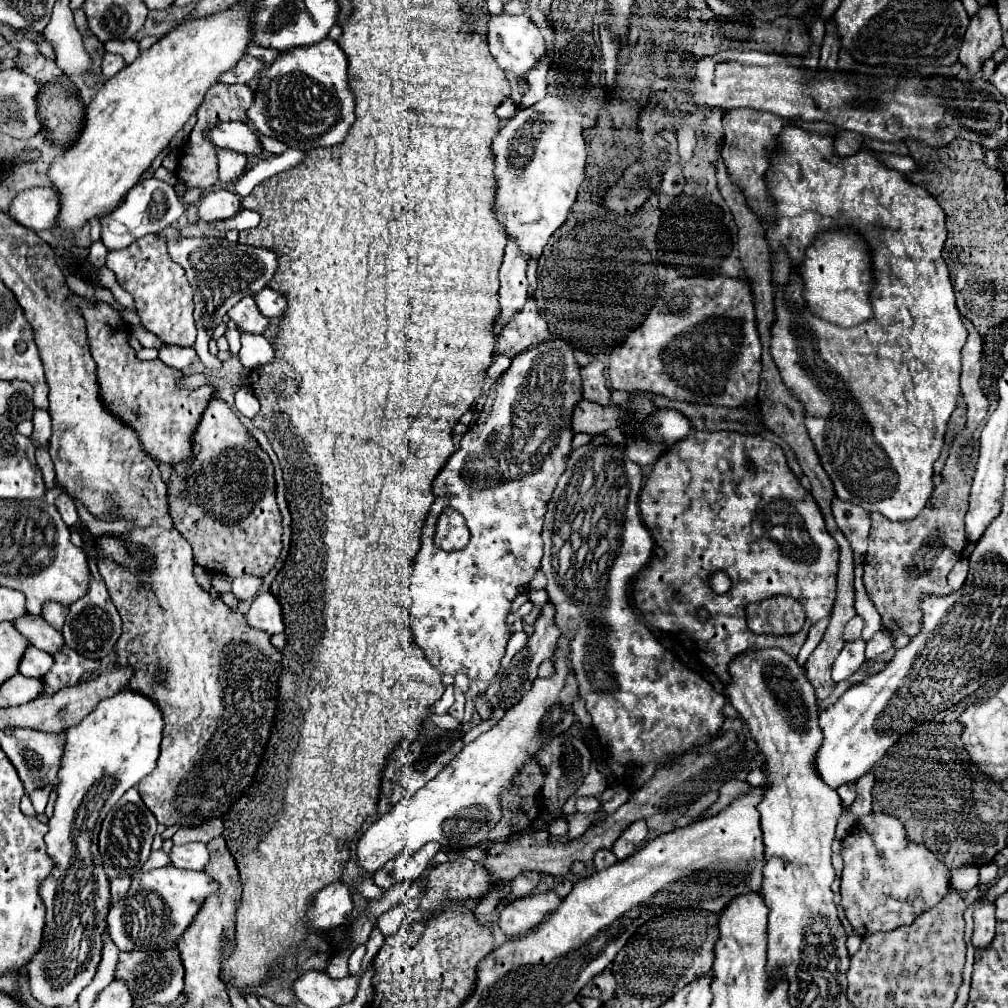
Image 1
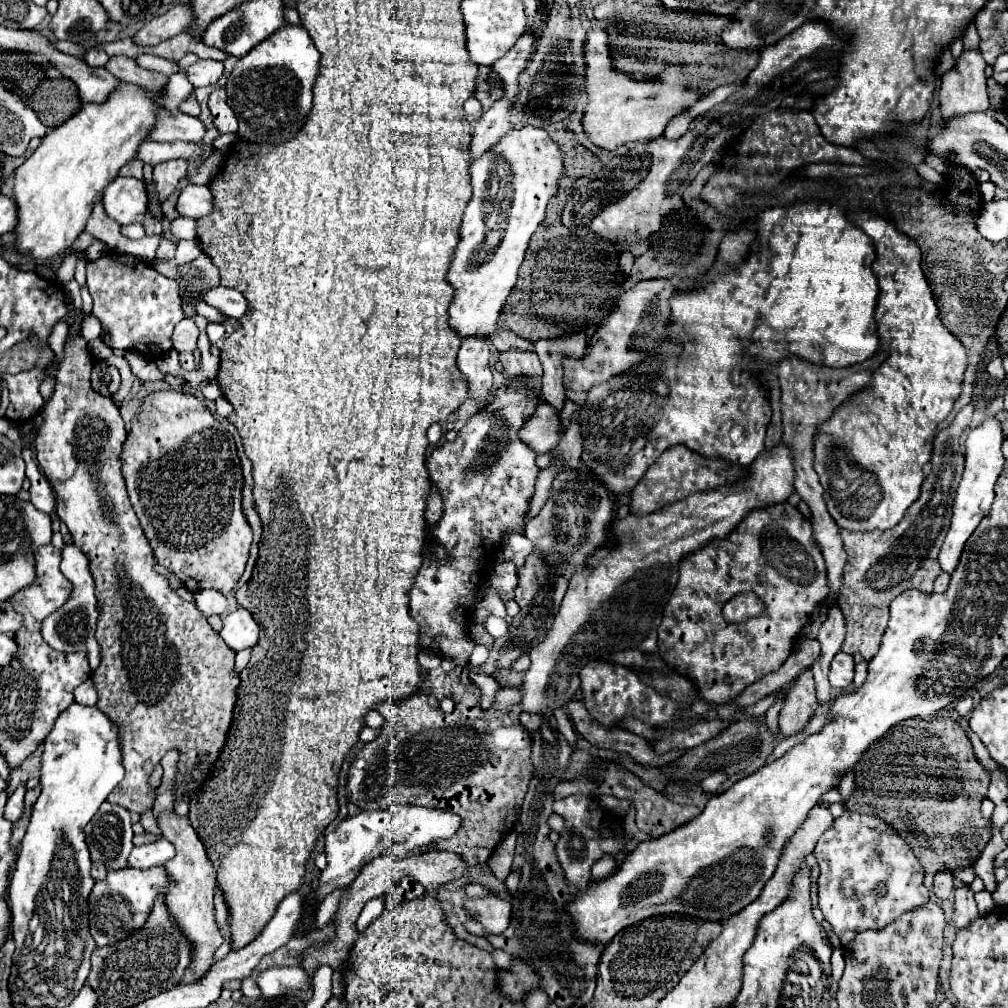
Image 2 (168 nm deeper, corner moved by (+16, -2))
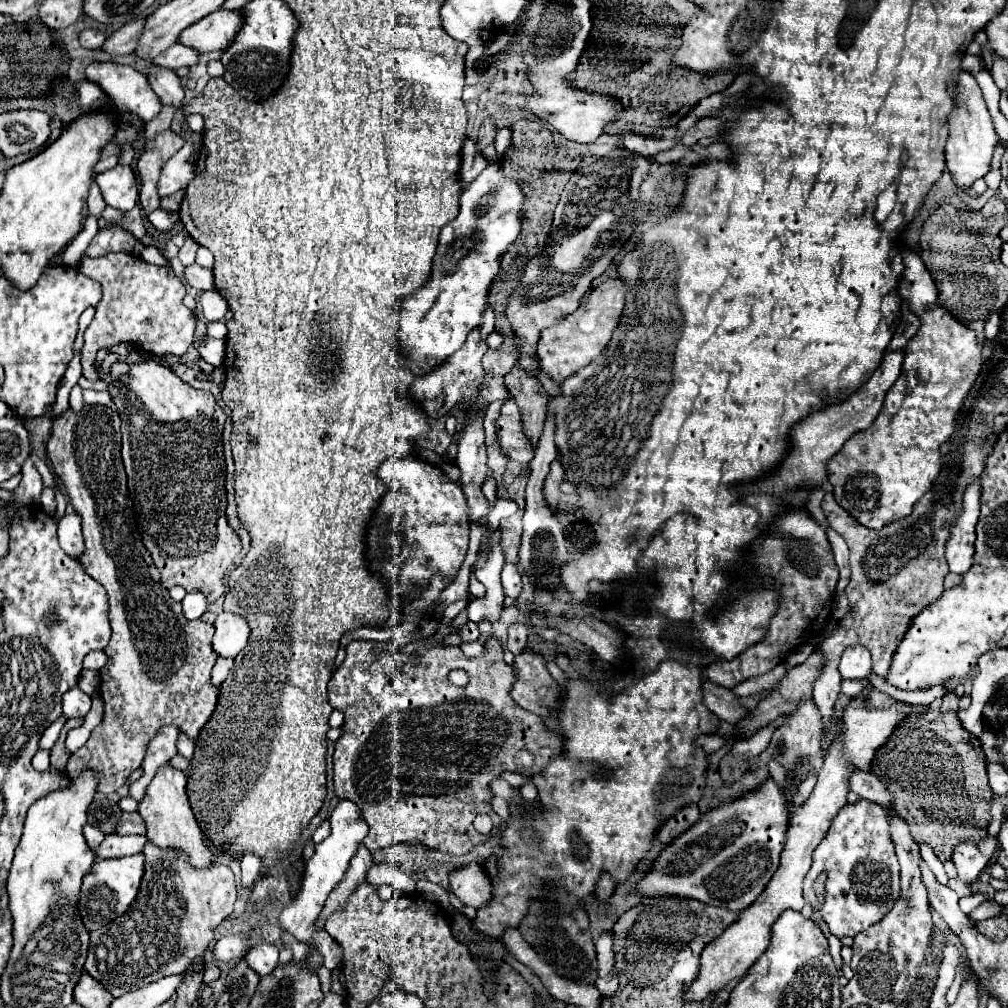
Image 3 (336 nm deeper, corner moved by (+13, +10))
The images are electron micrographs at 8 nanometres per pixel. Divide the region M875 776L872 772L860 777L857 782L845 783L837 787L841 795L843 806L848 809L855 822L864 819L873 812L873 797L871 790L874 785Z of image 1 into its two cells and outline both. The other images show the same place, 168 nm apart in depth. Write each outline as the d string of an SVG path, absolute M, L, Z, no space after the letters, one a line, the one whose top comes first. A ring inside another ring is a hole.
M872 772L866 773L857 781L856 799L848 808L849 812L854 816L855 822L864 819L873 812L873 797L871 790L874 785L875 776Z
M857 782L845 783L845 785L837 787L845 809L848 809L852 805L852 802L854 802L854 799L856 799L856 789Z

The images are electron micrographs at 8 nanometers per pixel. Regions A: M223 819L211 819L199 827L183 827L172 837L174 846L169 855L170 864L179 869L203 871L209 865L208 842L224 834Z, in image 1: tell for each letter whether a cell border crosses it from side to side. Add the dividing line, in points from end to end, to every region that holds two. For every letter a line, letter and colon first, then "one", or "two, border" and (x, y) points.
A: two, border (207, 844), (202, 841), (190, 841), (174, 846)

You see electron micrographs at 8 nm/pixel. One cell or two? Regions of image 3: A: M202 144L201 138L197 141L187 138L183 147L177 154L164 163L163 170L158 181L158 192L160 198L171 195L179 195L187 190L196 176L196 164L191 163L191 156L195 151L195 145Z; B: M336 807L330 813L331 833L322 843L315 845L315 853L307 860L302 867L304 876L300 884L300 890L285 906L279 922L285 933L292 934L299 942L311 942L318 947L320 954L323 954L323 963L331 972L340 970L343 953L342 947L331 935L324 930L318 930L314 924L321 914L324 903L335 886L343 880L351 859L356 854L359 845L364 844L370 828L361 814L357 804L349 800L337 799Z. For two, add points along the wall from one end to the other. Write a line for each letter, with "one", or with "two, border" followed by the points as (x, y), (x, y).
A: one
B: one

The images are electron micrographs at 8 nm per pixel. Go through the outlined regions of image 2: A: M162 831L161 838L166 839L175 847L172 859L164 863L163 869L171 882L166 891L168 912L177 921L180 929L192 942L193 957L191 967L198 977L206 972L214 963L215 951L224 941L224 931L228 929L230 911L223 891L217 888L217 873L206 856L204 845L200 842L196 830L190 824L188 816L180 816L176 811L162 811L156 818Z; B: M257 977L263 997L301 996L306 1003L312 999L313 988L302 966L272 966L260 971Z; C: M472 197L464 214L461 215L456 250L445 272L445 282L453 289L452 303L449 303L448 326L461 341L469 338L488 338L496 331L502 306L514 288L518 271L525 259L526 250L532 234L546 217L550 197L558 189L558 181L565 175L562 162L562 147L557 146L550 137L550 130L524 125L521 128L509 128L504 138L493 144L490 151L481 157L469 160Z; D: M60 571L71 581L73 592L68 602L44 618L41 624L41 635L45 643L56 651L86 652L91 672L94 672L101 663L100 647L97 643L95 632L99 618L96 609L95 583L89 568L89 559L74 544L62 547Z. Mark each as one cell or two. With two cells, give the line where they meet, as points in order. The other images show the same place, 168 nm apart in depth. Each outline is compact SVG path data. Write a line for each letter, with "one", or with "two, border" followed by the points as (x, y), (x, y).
A: two, border (216, 887), (212, 899), (214, 922), (223, 931)
B: one
C: one
D: one

